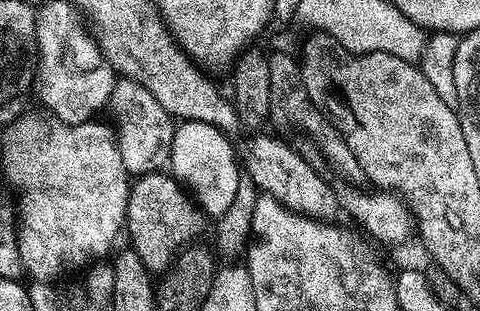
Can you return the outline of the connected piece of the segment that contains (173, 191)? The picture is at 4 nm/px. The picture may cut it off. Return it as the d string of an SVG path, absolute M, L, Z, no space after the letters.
M171 173L142 174L131 183L128 191L126 234L132 237L131 249L136 251L136 255L142 260L142 264L146 264L148 270L167 270L181 247L199 239L196 237L203 232L204 221L204 211Z

